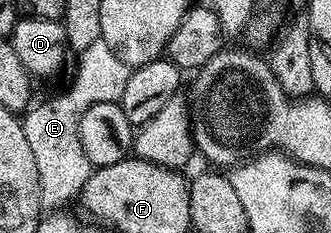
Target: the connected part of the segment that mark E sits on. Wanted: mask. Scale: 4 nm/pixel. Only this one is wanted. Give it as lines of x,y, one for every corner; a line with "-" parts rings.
101,38
91,41
87,49
79,52
77,59
77,76
73,79
74,95
70,99
57,99
54,103
38,102
23,115
21,128
23,133
27,133
27,145
31,145
31,153
35,153
35,169
39,169
39,185
46,200
65,199
82,186
89,162
87,153
83,153
83,144
79,142
81,115
93,103
120,101
129,80
131,69

